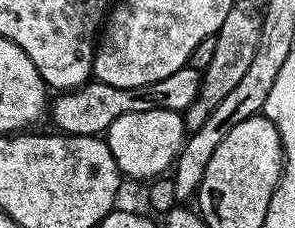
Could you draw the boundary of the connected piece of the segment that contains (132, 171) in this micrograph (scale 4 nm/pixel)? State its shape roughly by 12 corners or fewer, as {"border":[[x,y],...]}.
{"border":[[169,109],[125,113],[105,138],[128,180],[175,166],[185,119]]}

